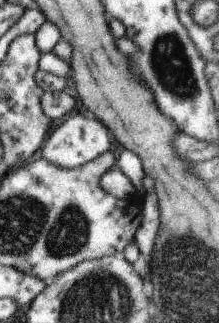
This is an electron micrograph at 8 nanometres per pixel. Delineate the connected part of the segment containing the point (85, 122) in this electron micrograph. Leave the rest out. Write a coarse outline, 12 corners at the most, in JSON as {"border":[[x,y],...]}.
{"border":[[91,112],[72,113],[47,135],[41,156],[79,168],[112,148]]}

